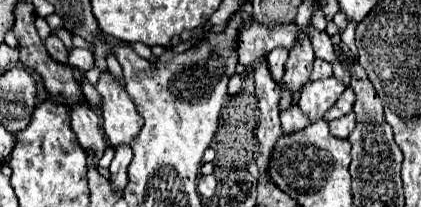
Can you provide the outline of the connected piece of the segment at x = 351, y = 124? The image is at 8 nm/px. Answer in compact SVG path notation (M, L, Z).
M348 113L348 115L340 117L340 119L328 121L328 125L330 125L330 131L332 131L334 137L346 139L350 135L350 131L356 127L356 115L354 113Z

